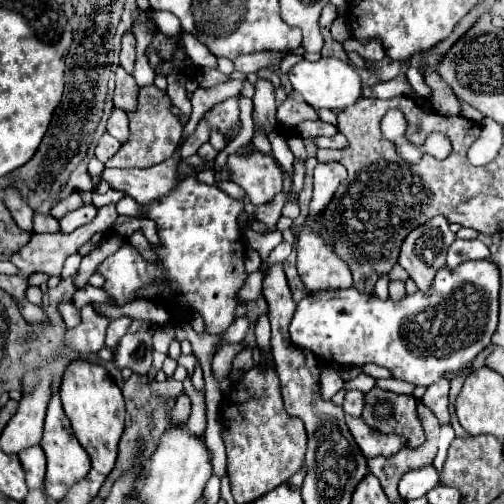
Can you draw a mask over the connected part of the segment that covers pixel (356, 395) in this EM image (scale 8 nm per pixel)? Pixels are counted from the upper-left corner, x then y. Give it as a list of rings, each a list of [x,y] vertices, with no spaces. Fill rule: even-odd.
[[[347,391],[343,409],[347,415],[361,415],[363,411],[363,393],[361,391]]]

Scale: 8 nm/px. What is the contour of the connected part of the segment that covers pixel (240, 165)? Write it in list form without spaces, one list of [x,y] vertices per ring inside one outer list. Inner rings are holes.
[[[255,147],[249,157],[243,155],[241,149],[231,153],[227,163],[215,173],[215,183],[233,181],[245,191],[251,205],[263,205],[283,189],[283,171],[271,155]]]

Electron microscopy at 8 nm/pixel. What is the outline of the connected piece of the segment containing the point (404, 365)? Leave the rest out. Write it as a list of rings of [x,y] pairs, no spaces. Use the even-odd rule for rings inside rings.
[[[489,259],[483,261],[465,261],[457,269],[439,269],[429,293],[417,291],[415,295],[405,295],[401,301],[379,299],[377,295],[361,293],[353,287],[349,289],[327,289],[318,293],[309,293],[297,303],[295,317],[289,325],[291,343],[315,355],[325,365],[339,365],[343,369],[361,367],[375,363],[387,367],[395,379],[413,383],[413,385],[431,385],[439,381],[445,373],[459,371],[469,365],[487,345],[497,329],[499,315],[499,271],[497,265]]]

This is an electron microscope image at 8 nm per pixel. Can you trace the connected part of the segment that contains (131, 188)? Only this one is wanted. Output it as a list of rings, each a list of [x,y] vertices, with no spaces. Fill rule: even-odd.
[[[173,155],[149,169],[103,169],[99,179],[107,181],[111,189],[123,191],[145,205],[167,195],[177,185],[177,161],[179,157]]]

